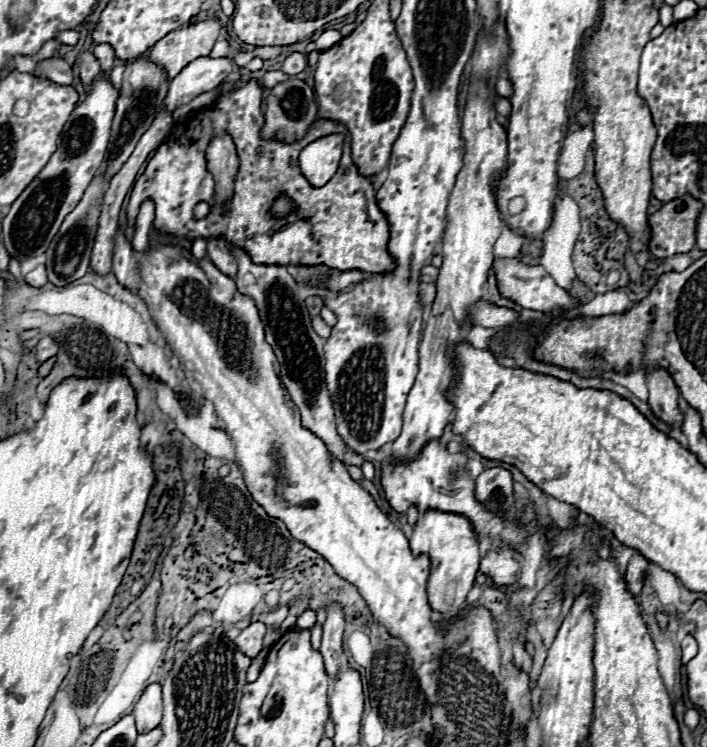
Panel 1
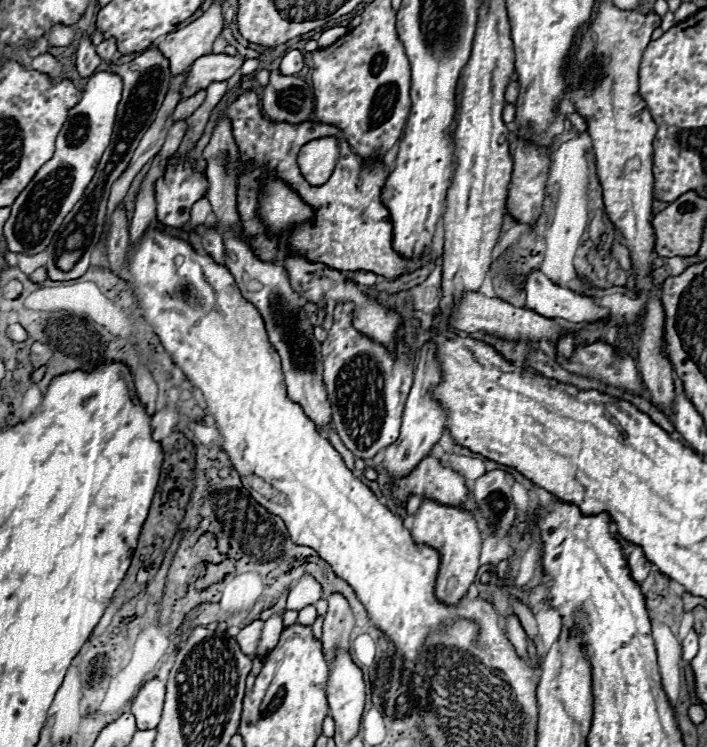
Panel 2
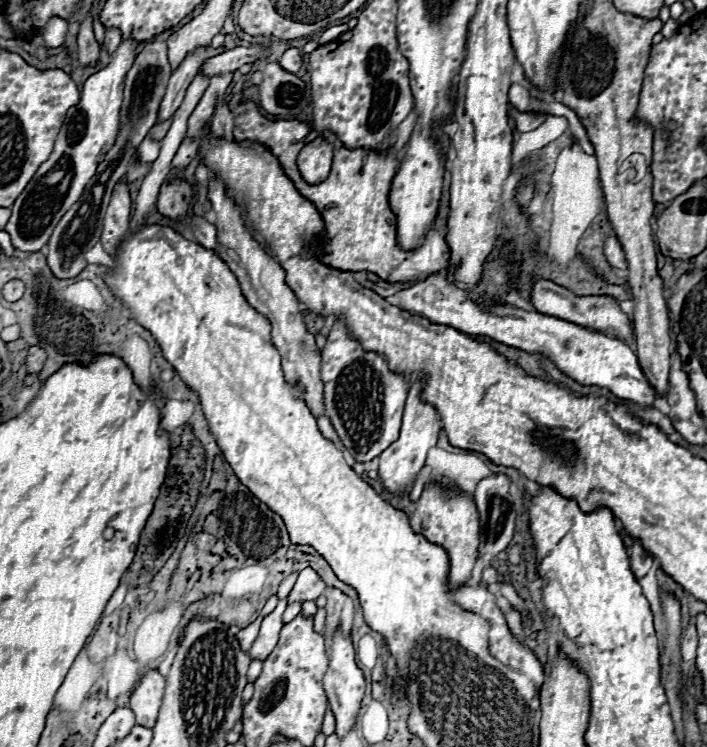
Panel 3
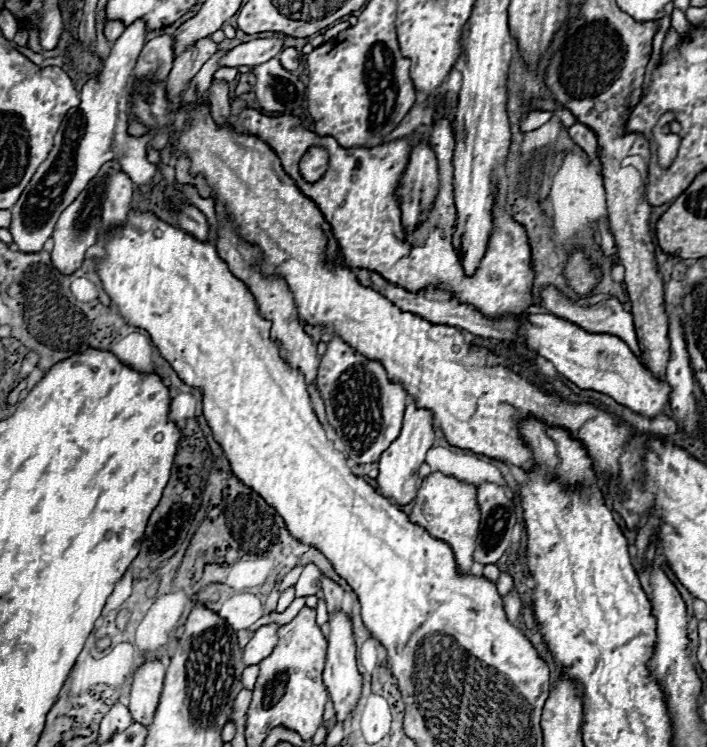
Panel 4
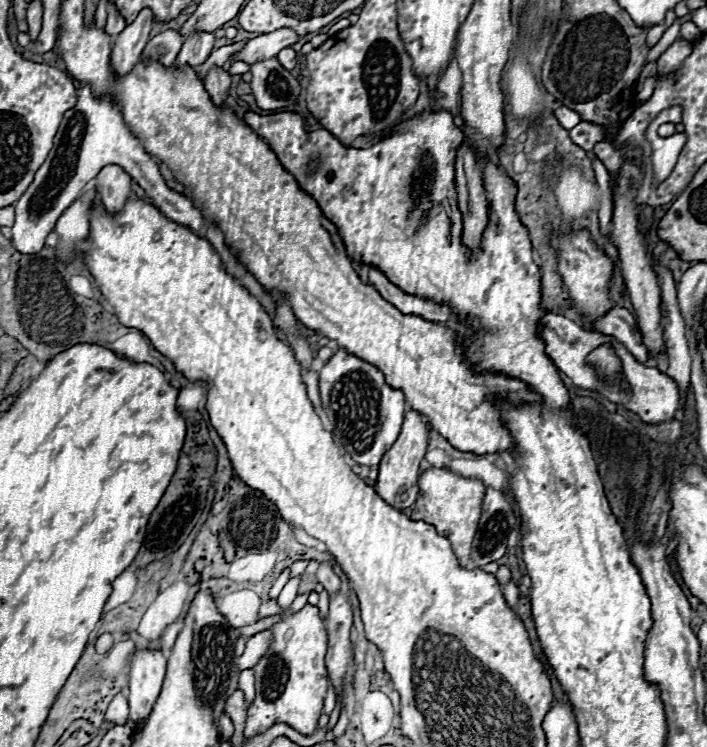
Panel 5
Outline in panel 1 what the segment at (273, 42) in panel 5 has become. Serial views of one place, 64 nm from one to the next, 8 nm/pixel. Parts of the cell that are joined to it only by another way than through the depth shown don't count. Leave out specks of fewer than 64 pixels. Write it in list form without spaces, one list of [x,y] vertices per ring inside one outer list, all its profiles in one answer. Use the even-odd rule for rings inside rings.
[[[200,58],[188,64],[170,84],[162,108],[170,114],[192,102],[196,96],[214,90],[232,70],[232,62],[228,58]]]

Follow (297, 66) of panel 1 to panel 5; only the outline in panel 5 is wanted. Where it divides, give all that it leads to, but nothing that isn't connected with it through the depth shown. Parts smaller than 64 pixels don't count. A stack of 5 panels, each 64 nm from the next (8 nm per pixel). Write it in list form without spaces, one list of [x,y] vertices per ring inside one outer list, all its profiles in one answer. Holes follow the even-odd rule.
[[[292,48],[280,50],[280,54],[278,54],[276,58],[278,58],[280,64],[284,64],[284,68],[288,68],[288,70],[292,70],[292,68],[296,66],[296,52],[294,52]]]

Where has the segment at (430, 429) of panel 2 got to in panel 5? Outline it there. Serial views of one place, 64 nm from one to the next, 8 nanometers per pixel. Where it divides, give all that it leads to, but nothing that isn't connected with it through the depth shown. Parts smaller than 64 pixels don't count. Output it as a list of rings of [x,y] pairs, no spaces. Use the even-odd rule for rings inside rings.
[[[408,410],[398,440],[394,442],[394,446],[380,460],[380,474],[378,474],[378,480],[376,480],[376,492],[390,506],[394,506],[398,510],[404,510],[404,508],[408,508],[408,506],[412,506],[416,502],[416,494],[418,494],[418,464],[424,458],[426,448],[428,448],[428,422],[426,422],[426,418],[420,412]]]

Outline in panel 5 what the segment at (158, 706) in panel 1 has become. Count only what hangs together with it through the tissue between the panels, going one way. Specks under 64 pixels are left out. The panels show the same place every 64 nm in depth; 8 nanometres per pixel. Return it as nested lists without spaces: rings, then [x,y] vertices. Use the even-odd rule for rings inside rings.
[[[140,650],[132,658],[130,670],[130,720],[144,724],[158,700],[166,672],[166,658],[160,650]]]

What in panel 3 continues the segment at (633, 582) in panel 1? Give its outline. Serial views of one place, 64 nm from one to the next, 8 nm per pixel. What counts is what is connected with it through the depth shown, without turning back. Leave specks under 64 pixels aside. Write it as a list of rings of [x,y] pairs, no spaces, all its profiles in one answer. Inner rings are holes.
[[[634,542],[634,546],[632,546],[630,566],[632,566],[632,572],[638,580],[644,578],[646,572],[650,570],[650,566],[652,566],[652,556],[644,556],[644,548],[642,548],[640,542]]]

